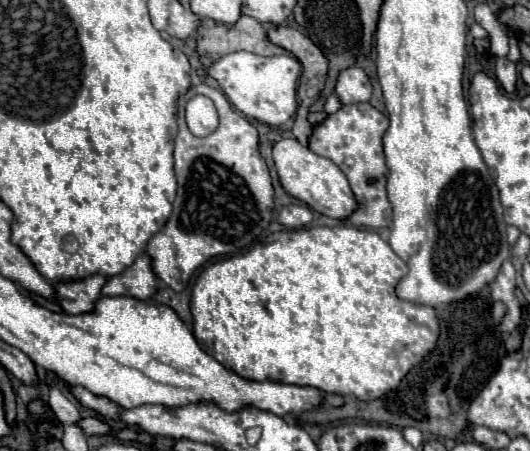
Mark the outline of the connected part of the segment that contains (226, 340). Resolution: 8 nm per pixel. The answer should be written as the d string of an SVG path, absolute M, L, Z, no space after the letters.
M338 225L282 231L272 243L258 243L242 255L202 269L190 299L194 335L210 357L242 379L270 379L374 401L398 389L402 377L436 349L440 335L432 307L398 299L396 283L406 273L406 263L378 233L368 229Z

